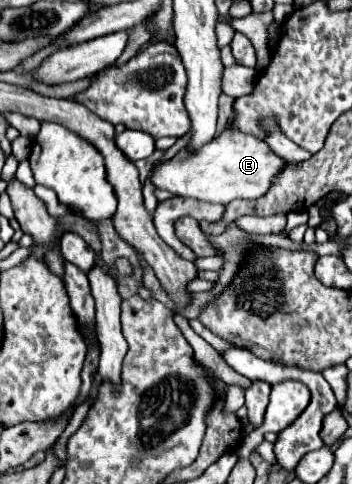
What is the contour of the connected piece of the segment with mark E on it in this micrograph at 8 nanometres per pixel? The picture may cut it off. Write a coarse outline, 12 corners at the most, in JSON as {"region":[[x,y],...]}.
{"region":[[234,127],[156,165],[172,195],[264,195],[286,161]]}

